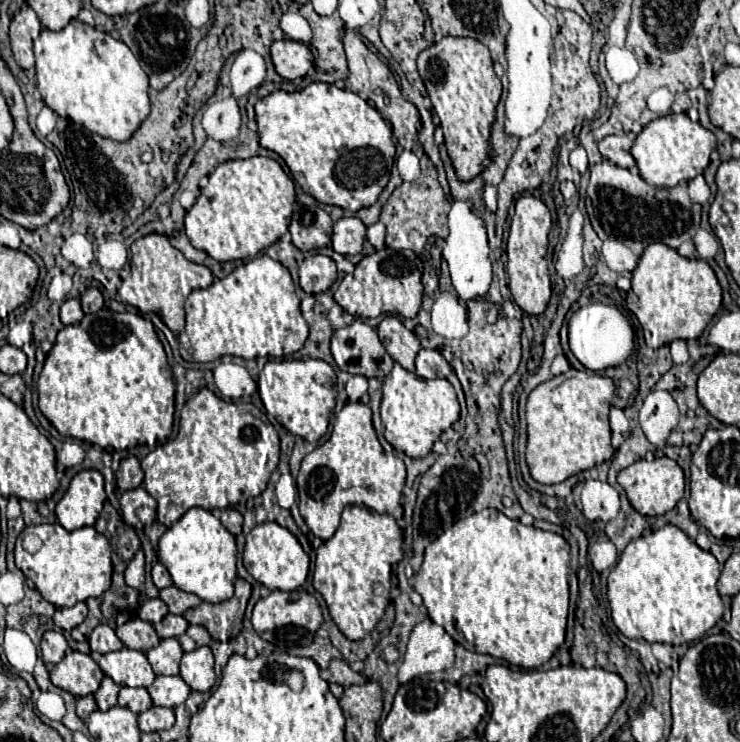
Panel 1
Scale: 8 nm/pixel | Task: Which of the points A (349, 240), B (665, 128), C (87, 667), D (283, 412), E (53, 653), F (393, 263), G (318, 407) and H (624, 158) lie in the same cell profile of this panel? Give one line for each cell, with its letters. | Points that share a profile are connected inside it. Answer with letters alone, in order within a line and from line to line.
A
B
C
D G
E
F
H

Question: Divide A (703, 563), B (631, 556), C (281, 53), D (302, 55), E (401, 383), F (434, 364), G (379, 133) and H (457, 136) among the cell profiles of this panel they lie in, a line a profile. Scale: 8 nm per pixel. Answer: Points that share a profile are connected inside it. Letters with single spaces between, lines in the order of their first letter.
A B
C D
E
F
G
H

